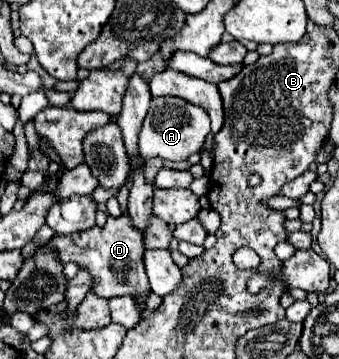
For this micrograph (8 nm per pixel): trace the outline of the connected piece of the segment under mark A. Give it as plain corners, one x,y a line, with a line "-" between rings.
154,97
140,129
140,155
162,157
168,161
184,161
192,153
200,153
210,133
210,117
204,109
180,99
180,97

